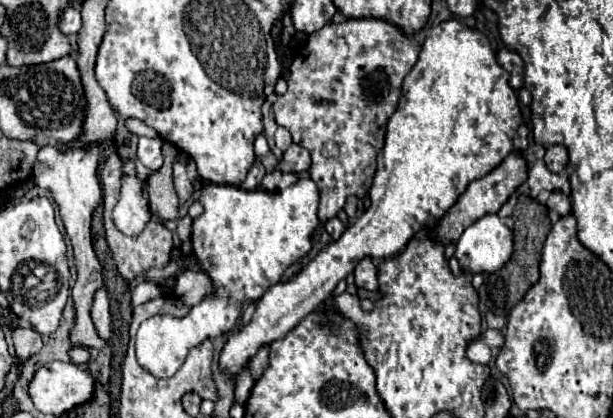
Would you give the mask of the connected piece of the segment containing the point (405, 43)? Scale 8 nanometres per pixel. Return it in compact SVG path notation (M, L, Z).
M346 19L342 23L328 23L324 25L320 31L314 31L306 43L306 47L302 49L302 55L298 55L292 65L290 65L290 79L288 79L288 91L284 95L278 95L276 103L274 103L274 119L280 127L286 127L290 133L292 133L292 139L294 143L302 145L304 149L310 149L310 155L312 155L312 165L308 169L310 177L314 179L314 183L318 185L320 189L320 211L318 211L318 217L320 221L324 223L326 219L330 217L336 217L336 213L344 207L346 203L346 197L348 197L348 185L346 185L346 175L342 169L364 169L364 183L370 183L372 177L374 177L374 167L376 167L376 155L378 151L384 147L384 135L386 135L386 123L390 119L390 115L396 111L398 103L400 103L400 97L402 97L402 81L404 77L410 73L410 69L414 67L416 59L418 59L418 51L420 51L420 45L414 41L414 37L410 35L404 35L398 27L386 23L386 21L380 21L380 19Z

